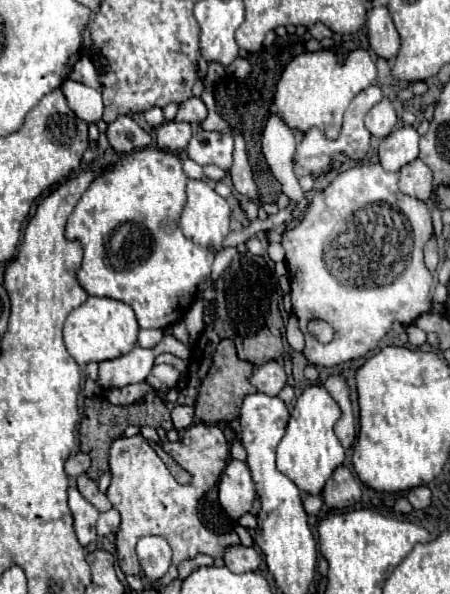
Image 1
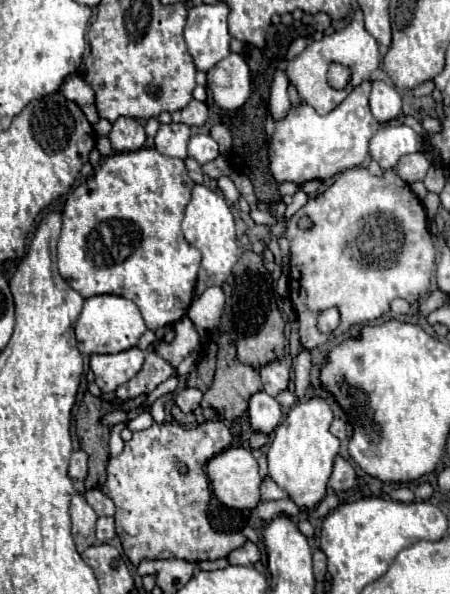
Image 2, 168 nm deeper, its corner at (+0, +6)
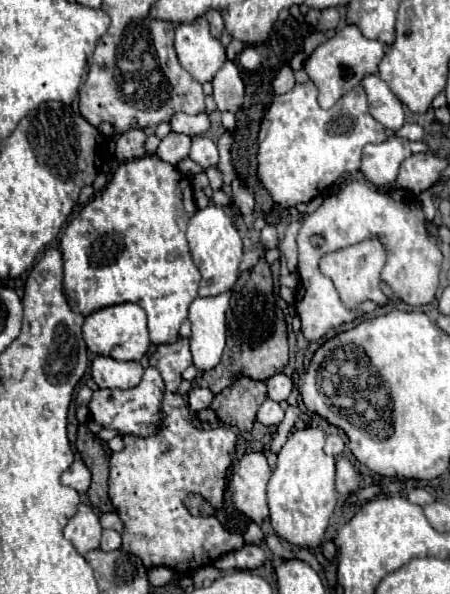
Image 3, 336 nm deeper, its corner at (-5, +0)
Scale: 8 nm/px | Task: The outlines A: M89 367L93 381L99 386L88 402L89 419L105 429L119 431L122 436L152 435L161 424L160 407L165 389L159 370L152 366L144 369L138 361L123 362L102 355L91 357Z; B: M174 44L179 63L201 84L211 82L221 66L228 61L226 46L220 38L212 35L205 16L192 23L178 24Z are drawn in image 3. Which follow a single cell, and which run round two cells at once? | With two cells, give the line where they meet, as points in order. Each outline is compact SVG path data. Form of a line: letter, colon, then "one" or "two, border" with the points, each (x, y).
A: two, border (144, 369), (140, 381), (131, 388), (99, 388)
B: one

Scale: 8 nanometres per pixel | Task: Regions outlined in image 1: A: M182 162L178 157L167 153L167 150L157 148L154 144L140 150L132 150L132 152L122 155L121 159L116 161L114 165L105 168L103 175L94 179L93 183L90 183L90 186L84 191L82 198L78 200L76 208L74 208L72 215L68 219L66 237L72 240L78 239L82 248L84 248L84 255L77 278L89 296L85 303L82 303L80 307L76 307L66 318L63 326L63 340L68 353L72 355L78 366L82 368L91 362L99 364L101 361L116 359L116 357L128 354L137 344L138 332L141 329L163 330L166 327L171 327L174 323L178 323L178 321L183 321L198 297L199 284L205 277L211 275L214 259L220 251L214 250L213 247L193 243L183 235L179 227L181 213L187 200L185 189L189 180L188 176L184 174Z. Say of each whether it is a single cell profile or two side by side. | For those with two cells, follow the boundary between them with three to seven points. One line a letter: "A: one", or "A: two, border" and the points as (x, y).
A: two, border (89, 296), (107, 296), (125, 302), (133, 311), (137, 324), (141, 328)

